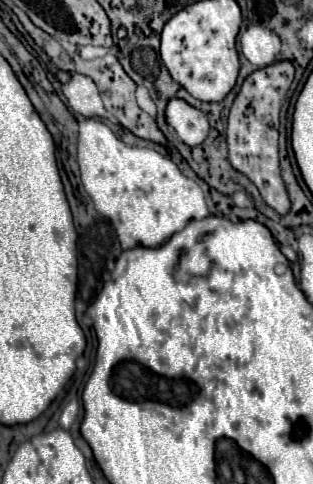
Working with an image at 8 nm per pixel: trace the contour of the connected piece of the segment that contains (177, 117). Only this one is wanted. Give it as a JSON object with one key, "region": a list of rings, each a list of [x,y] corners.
{"region":[[[179,98],[169,100],[165,116],[167,116],[167,124],[175,128],[177,136],[187,146],[199,146],[209,134],[207,116],[201,110],[189,106],[185,100]]]}

